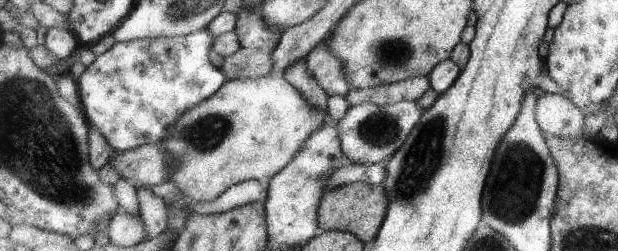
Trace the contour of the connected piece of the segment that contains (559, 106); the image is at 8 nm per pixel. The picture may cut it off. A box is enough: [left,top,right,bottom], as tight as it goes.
[536,93,585,139]

